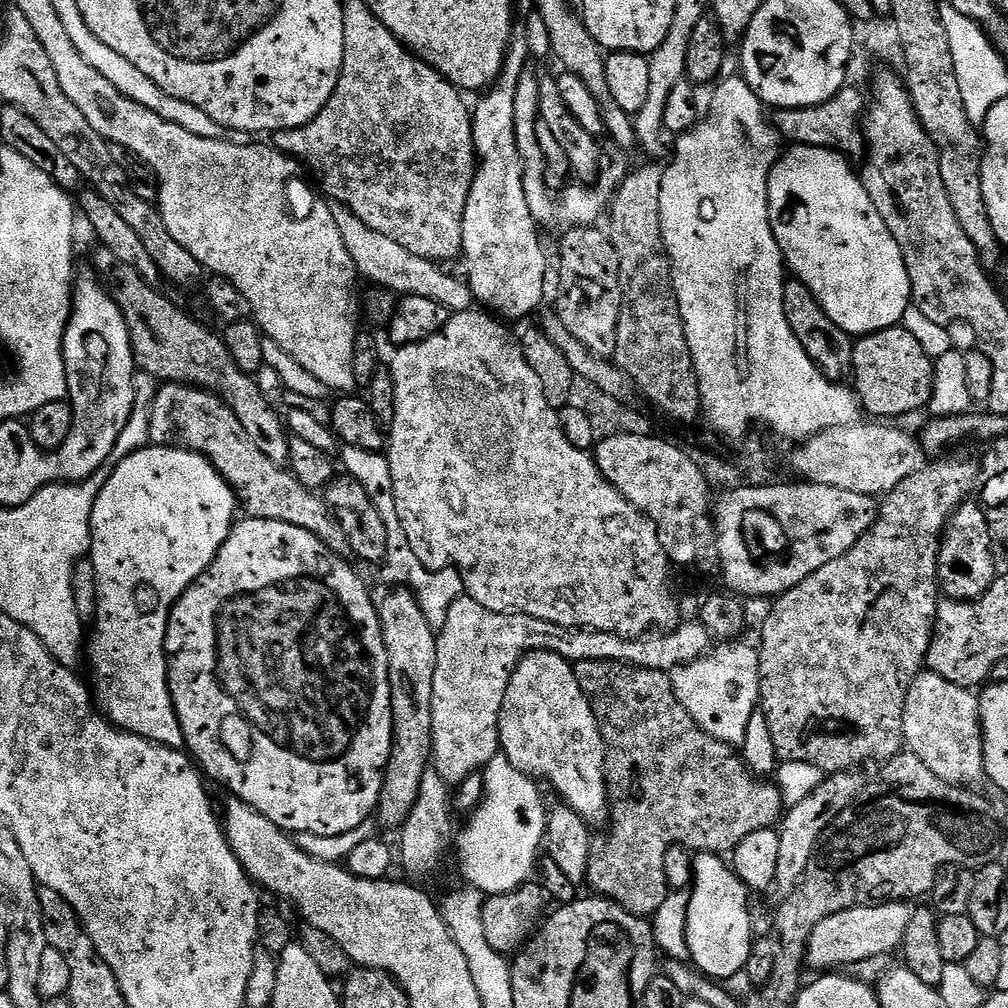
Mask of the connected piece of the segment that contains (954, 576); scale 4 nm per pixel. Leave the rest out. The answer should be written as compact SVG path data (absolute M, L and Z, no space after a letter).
M976 502L965 503L952 517L940 541L940 587L947 599L971 602L979 600L986 594L986 590L990 590L998 575L996 556L992 553L992 548L994 549L994 541L984 517L984 509Z

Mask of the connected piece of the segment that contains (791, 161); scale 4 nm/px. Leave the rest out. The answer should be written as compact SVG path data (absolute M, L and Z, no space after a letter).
M797 144L789 147L776 161L776 165L772 167L772 173L768 179L768 213L770 214L770 226L774 230L774 238L776 239L776 247L784 254L784 263L787 271L791 273L795 279L801 280L811 291L814 299L824 307L824 312L831 318L834 323L847 332L853 338L861 336L869 336L872 332L881 332L887 328L897 327L903 321L906 310L912 304L912 287L910 286L910 278L906 270L906 262L902 250L898 246L898 242L894 238L894 234L890 234L890 230L886 226L886 222L882 218L882 214L878 214L878 210L874 206L874 202L870 202L870 194L866 194L864 189L864 181L859 175L852 173L852 168L847 159L841 156L839 152L833 152L830 148L815 148L809 144Z

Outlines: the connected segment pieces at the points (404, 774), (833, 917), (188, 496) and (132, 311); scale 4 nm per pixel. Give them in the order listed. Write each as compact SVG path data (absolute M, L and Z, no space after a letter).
M400 586L378 604L382 638L386 642L386 654L390 662L388 681L392 691L392 717L394 718L394 734L392 735L392 753L388 769L384 771L384 785L380 795L378 820L388 828L400 830L404 827L410 812L414 809L414 802L418 799L423 775L430 769L434 757L432 754L432 711L434 710L434 670L438 662L437 629L426 622L426 614L422 614L422 606L418 606L416 596L407 588Z
M885 902L859 904L857 908L830 914L830 918L826 918L826 922L818 922L818 926L814 926L814 934L810 934L807 967L840 970L843 964L853 966L875 955L895 953L902 942L902 934L906 934L912 913L913 909L907 903Z
M147 446L148 448L140 448L137 452L132 452L112 473L108 476L108 481L104 484L104 489L95 493L92 501L92 546L90 549L90 562L94 566L94 574L96 575L96 589L100 597L98 598L98 610L96 611L96 618L94 621L94 627L96 627L96 633L91 633L90 639L86 644L86 664L92 667L92 680L90 679L90 688L94 693L94 703L102 713L105 720L109 720L110 723L115 724L117 728L122 732L132 732L135 736L141 736L143 740L151 740L153 744L161 744L163 748L174 748L177 750L184 748L184 735L182 734L182 726L178 722L178 714L174 710L174 702L172 701L172 695L170 694L170 686L168 685L168 655L166 654L166 634L168 633L168 623L170 622L170 616L172 614L173 606L180 601L182 594L192 584L195 584L196 579L202 575L208 567L216 560L216 556L220 552L220 548L228 540L228 535L232 533L234 527L234 521L237 519L236 512L238 513L238 501L235 492L232 491L232 487L226 483L222 478L222 474L218 474L218 470L212 463L210 463L205 456L197 456L190 454L186 448L178 448L175 446Z
M97 245L96 248L95 271L104 279L105 287L126 318L137 365L157 381L191 384L215 392L238 418L238 422L242 422L242 430L250 434L254 446L258 446L270 462L287 465L290 458L289 429L282 416L268 405L263 390L252 381L255 379L236 365L225 339L186 315L160 294L159 289L146 283L132 266L114 257L104 245Z

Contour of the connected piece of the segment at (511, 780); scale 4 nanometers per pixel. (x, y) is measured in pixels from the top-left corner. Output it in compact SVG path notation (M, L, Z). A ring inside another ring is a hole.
M502 754L482 769L484 796L471 813L472 821L458 832L455 841L460 872L467 883L485 897L518 890L533 879L536 859L542 854L549 813L544 808L537 781L510 763Z

